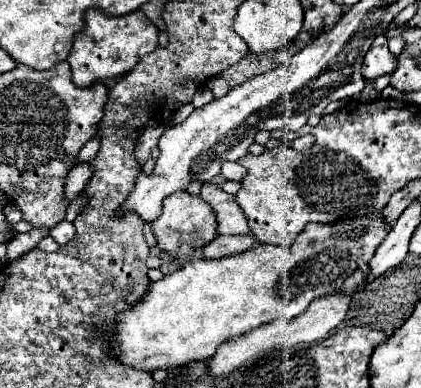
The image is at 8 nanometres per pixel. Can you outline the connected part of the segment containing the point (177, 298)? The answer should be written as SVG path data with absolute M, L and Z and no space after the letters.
M367 214L367 218L341 218L327 224L309 222L309 226L305 226L305 230L295 238L291 246L259 244L253 250L225 256L221 260L189 260L183 268L151 284L141 302L137 302L131 310L119 314L117 346L113 346L113 354L117 354L125 364L149 372L157 368L181 366L189 360L211 358L221 342L249 334L249 330L255 330L257 326L263 326L277 318L291 320L305 312L313 300L335 294L345 278L349 278L357 270L359 262L371 262L373 252L387 238L387 234L389 230L385 220L379 218L379 214Z

